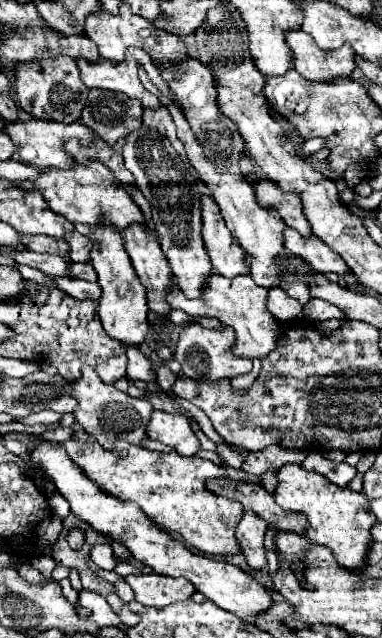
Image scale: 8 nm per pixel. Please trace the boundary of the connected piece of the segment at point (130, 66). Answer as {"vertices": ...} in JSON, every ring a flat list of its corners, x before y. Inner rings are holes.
{"vertices":[[128,52,126,60,122,60,118,64,112,60,88,62,84,58,80,58,76,64,80,68,82,82,88,88,104,88,104,90,112,90,112,92,122,92,128,98,140,100,144,108,158,108,158,106,162,106,160,100,154,94,150,94,138,78,140,60,142,60,140,54]]}

